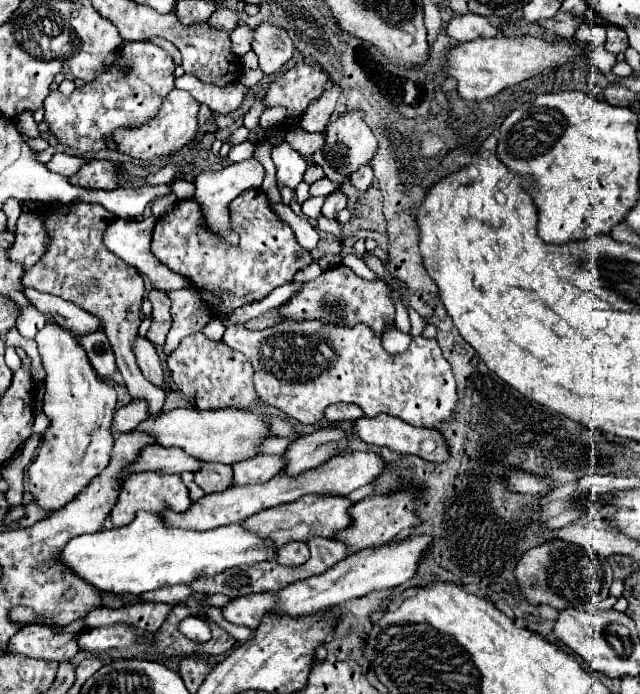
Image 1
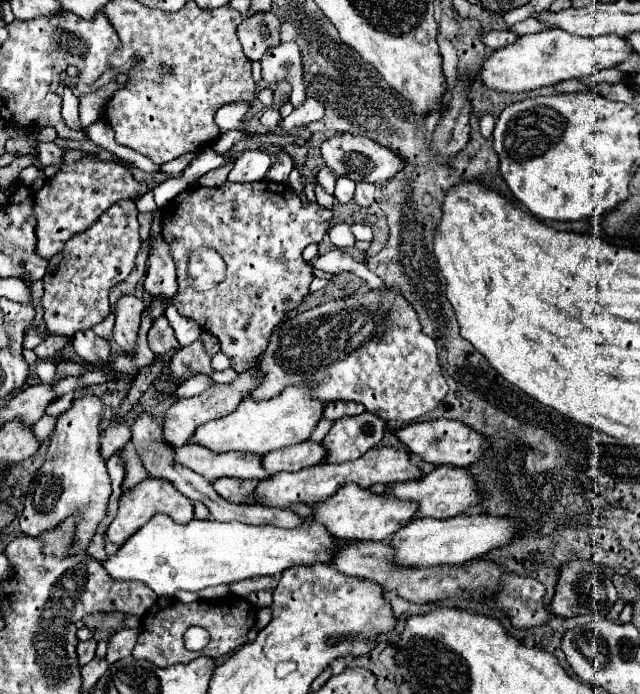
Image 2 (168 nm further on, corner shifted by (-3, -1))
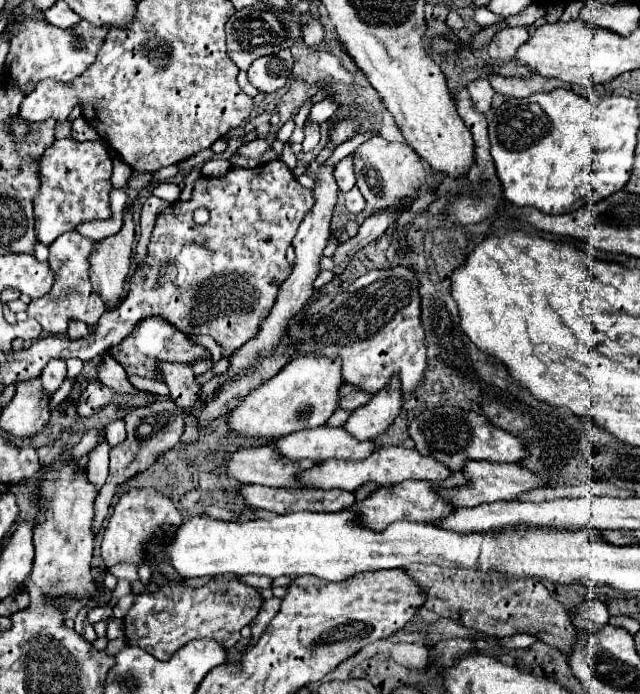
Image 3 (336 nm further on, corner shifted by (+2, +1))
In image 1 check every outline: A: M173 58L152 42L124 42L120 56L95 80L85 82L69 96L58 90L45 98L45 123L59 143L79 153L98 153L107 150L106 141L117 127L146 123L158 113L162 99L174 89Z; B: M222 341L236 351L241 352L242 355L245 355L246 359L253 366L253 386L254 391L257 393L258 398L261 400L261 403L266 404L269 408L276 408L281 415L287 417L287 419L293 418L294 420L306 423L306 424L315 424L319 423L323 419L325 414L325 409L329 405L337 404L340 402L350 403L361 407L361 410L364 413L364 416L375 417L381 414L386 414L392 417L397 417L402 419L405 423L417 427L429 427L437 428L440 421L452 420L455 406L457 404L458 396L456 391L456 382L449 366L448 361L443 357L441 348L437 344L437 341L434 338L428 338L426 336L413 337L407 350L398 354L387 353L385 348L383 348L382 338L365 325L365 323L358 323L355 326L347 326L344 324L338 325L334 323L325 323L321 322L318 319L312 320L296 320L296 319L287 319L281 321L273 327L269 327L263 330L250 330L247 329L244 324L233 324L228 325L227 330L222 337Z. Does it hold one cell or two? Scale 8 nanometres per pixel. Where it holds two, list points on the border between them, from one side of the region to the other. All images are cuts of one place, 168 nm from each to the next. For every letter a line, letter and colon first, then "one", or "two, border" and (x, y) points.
A: one
B: one

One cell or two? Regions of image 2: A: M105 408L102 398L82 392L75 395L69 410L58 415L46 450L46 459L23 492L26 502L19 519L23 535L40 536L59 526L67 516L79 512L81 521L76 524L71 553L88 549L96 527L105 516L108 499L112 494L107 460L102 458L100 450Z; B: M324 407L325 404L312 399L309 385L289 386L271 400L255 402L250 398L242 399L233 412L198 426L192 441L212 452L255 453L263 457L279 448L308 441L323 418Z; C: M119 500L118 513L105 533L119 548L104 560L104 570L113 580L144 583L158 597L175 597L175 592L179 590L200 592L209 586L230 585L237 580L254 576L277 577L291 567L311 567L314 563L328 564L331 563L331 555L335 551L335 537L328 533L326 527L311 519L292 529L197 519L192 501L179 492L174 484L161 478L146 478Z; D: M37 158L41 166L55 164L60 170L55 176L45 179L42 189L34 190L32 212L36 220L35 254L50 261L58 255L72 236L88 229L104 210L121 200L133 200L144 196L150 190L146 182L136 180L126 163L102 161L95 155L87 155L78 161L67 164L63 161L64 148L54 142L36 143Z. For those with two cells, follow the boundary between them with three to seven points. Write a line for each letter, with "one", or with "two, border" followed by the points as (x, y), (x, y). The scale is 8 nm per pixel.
A: one
B: one
C: two, border (194, 516), (186, 523), (178, 523), (166, 513), (157, 512), (133, 532), (119, 547)
D: one

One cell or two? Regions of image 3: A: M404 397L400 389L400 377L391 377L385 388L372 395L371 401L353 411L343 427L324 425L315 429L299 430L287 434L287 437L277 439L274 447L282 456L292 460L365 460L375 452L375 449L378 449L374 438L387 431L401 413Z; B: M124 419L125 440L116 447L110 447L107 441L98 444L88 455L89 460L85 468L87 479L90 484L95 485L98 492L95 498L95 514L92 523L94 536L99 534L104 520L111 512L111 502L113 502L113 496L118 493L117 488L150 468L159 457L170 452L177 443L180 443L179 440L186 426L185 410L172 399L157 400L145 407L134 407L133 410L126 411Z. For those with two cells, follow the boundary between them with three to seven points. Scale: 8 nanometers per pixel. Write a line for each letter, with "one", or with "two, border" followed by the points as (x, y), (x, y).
A: two, border (341, 427), (344, 427), (360, 441), (364, 439), (373, 440)
B: two, border (112, 447), (109, 451), (107, 474), (98, 493)

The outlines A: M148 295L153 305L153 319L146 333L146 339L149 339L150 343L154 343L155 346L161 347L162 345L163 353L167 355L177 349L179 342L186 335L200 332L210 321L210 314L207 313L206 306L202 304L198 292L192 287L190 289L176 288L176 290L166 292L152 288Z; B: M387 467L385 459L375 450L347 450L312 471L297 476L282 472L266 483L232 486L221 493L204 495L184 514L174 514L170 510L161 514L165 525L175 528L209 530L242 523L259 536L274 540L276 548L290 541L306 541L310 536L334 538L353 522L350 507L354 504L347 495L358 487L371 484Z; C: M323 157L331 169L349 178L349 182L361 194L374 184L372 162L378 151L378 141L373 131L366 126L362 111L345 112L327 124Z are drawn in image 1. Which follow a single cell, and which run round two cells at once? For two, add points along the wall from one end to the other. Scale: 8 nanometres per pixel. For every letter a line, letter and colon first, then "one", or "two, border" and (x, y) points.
A: two, border (166, 292), (165, 294), (170, 302), (171, 323), (166, 332), (163, 345)
B: two, border (346, 496), (333, 492), (304, 494), (293, 502), (286, 502), (259, 510), (241, 522)
C: two, border (371, 166), (363, 165), (347, 177)

